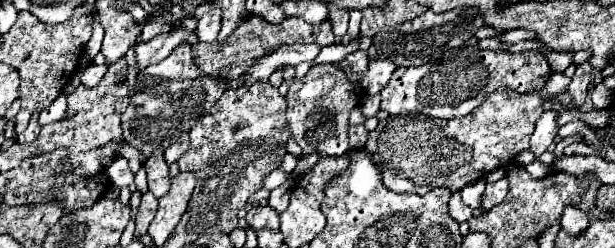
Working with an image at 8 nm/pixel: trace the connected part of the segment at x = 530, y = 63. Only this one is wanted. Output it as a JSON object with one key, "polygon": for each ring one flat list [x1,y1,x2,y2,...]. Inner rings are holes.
{"polygon":[[468,46,466,54,456,56,454,52,446,52,446,56,434,64,396,68,390,84,386,84,386,88,380,92,380,108,392,116,420,112,432,118,460,118,478,108,484,98,500,86,508,86,520,94,526,94,544,88,550,76,550,66,540,52,494,52]]}

